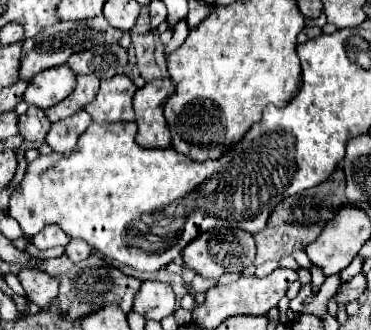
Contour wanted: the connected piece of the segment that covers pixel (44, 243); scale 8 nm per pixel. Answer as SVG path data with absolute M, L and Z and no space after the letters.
M45 226L39 234L35 234L31 238L31 242L39 248L39 250L47 250L53 246L67 246L71 238L67 238L67 234L63 234L63 230L59 230L59 226Z

